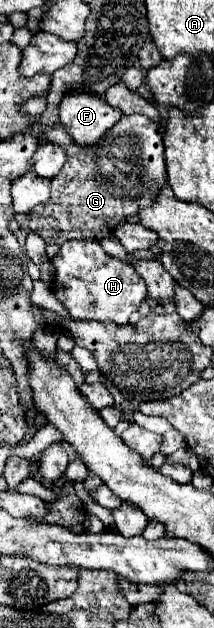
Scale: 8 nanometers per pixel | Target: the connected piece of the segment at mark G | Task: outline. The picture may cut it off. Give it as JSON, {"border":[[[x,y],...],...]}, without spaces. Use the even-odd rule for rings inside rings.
{"border":[[[122,116],[106,136],[94,148],[76,146],[66,134],[62,124],[56,124],[46,132],[46,138],[54,144],[60,144],[68,152],[68,162],[62,166],[58,175],[51,180],[52,196],[48,202],[38,204],[30,212],[30,230],[42,236],[48,244],[62,244],[66,240],[84,238],[84,240],[102,240],[112,234],[118,224],[138,222],[138,210],[150,204],[152,192],[158,184],[166,180],[164,166],[164,146],[162,146],[162,128],[158,122],[148,120],[148,116]]]}

